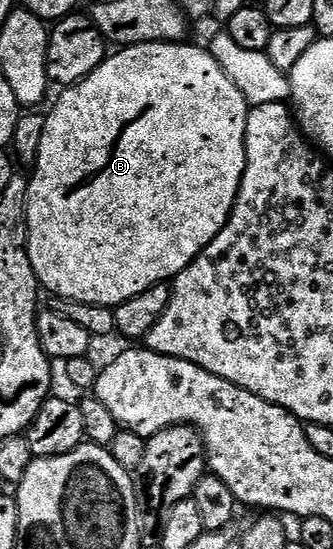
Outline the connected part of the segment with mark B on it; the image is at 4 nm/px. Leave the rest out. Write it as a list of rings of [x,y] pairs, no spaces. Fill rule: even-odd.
[[[189,42],[180,43],[138,43],[134,47],[123,47],[107,54],[102,64],[98,66],[92,73],[88,73],[79,83],[69,84],[65,88],[66,91],[54,103],[50,115],[45,116],[46,124],[42,130],[40,137],[40,145],[38,146],[38,159],[32,165],[34,176],[29,176],[26,185],[26,248],[28,249],[28,257],[32,261],[32,269],[34,275],[38,278],[39,284],[43,288],[46,287],[51,291],[51,296],[59,299],[71,299],[77,303],[87,303],[88,305],[104,305],[105,307],[119,307],[124,301],[128,301],[132,297],[136,297],[136,293],[144,293],[144,289],[148,289],[157,283],[165,283],[173,280],[174,276],[182,272],[189,263],[194,260],[198,254],[211,243],[214,238],[224,229],[224,225],[229,221],[230,214],[234,208],[234,202],[238,196],[238,190],[242,184],[242,174],[246,168],[246,113],[248,104],[246,98],[240,93],[240,89],[236,89],[236,85],[232,85],[232,81],[228,77],[228,73],[224,73],[224,69],[220,69],[220,65],[214,60],[205,46],[189,47]]]

